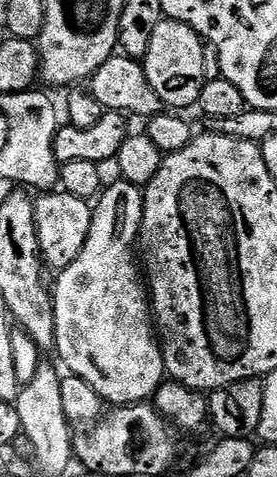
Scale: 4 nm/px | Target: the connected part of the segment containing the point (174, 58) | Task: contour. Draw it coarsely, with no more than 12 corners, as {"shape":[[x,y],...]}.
{"shape":[[186,24],[154,28],[142,60],[165,107],[195,107],[205,43]]}

